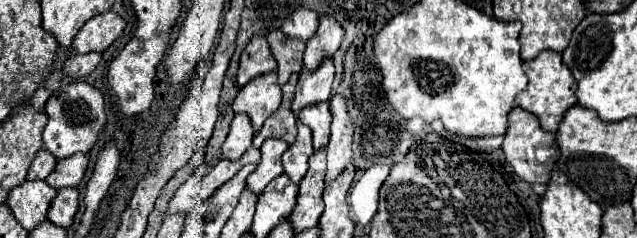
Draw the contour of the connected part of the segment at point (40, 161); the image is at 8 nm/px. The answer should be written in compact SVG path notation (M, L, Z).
M40 150L28 172L28 180L46 180L48 174L54 170L54 166L56 166L56 158L50 156L46 150Z

